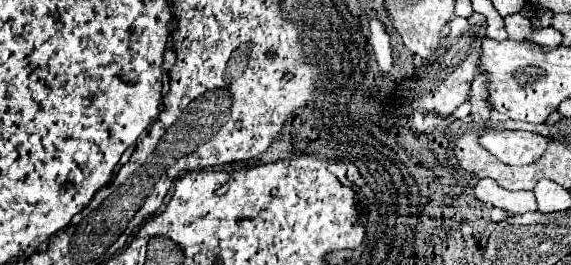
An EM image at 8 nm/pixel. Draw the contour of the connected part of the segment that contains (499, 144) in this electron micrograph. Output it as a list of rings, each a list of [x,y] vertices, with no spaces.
[[[525,131],[481,133],[481,145],[507,165],[529,165],[547,149],[547,139]]]

